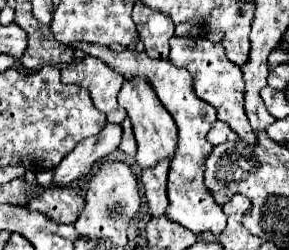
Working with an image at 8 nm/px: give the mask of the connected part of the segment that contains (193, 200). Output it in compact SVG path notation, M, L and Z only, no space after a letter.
M77 44L77 48L81 48L87 56L103 60L115 72L123 74L127 80L131 76L143 76L151 82L151 86L157 92L161 104L173 116L173 120L177 124L177 136L179 136L177 138L177 150L175 150L175 156L173 156L171 166L169 166L169 178L167 178L169 206L167 206L165 214L167 214L169 220L173 220L177 224L183 224L185 228L189 228L195 234L205 232L205 230L211 230L211 232L219 234L225 228L227 216L223 214L221 206L213 200L213 196L207 192L207 188L203 184L205 160L213 150L213 146L205 140L205 136L211 130L217 116L215 116L215 108L211 108L207 102L203 102L195 96L195 92L191 88L191 84L193 84L191 74L185 68L173 66L169 60L151 60L145 52L123 50L119 54L119 52L109 50L107 46L99 46L99 44Z

